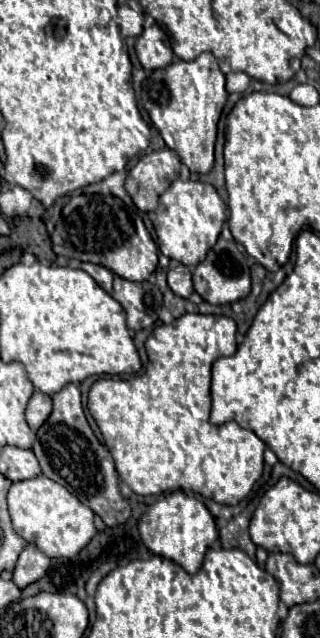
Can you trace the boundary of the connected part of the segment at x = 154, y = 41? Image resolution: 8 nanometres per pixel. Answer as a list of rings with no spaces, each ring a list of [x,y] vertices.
[[[158,24],[144,28],[144,32],[138,36],[136,56],[146,70],[158,70],[172,64],[174,52],[164,40],[170,40],[170,38]]]

